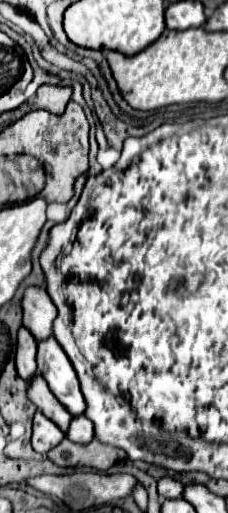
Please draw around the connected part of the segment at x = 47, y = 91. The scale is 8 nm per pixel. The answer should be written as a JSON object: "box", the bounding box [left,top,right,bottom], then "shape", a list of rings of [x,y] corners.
{"box":[23,85,71,115],"shape":[[[41,85],[33,97],[27,101],[27,105],[23,107],[23,111],[31,111],[31,109],[45,109],[49,113],[61,115],[65,111],[65,105],[71,99],[71,89],[69,87],[53,87],[53,85]]]}

